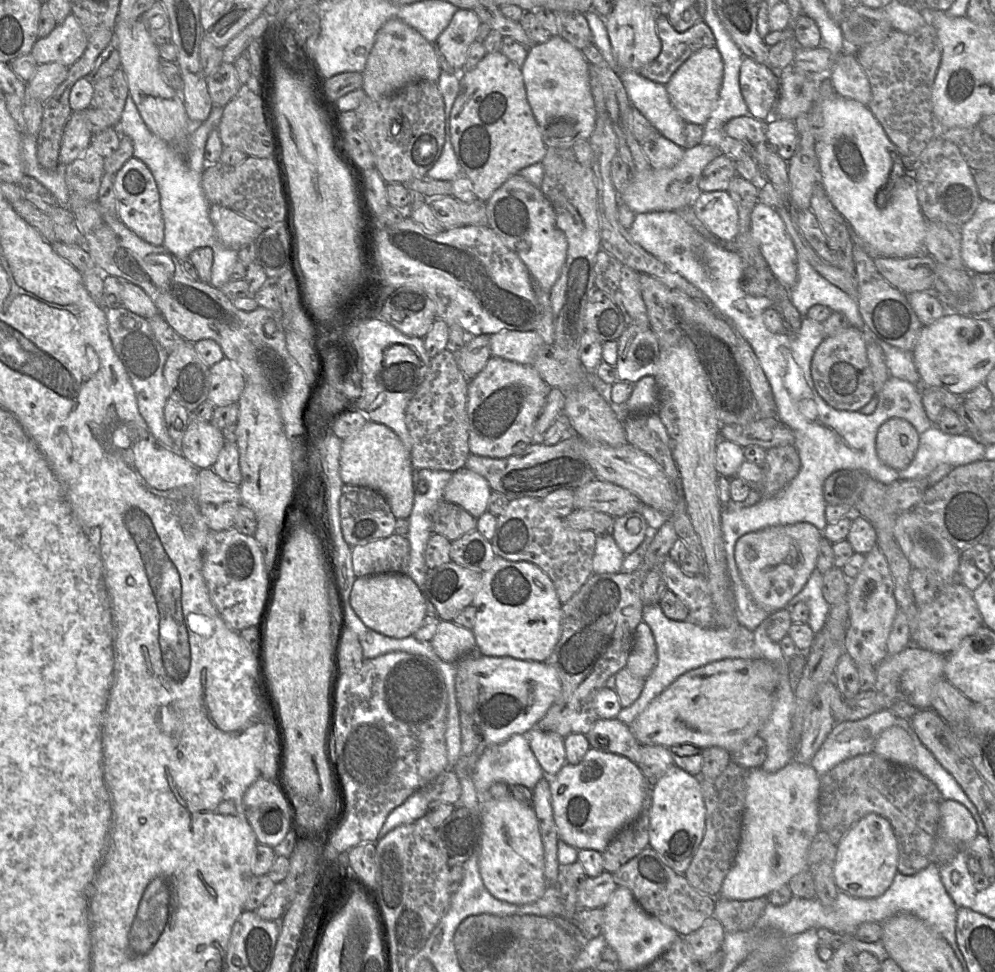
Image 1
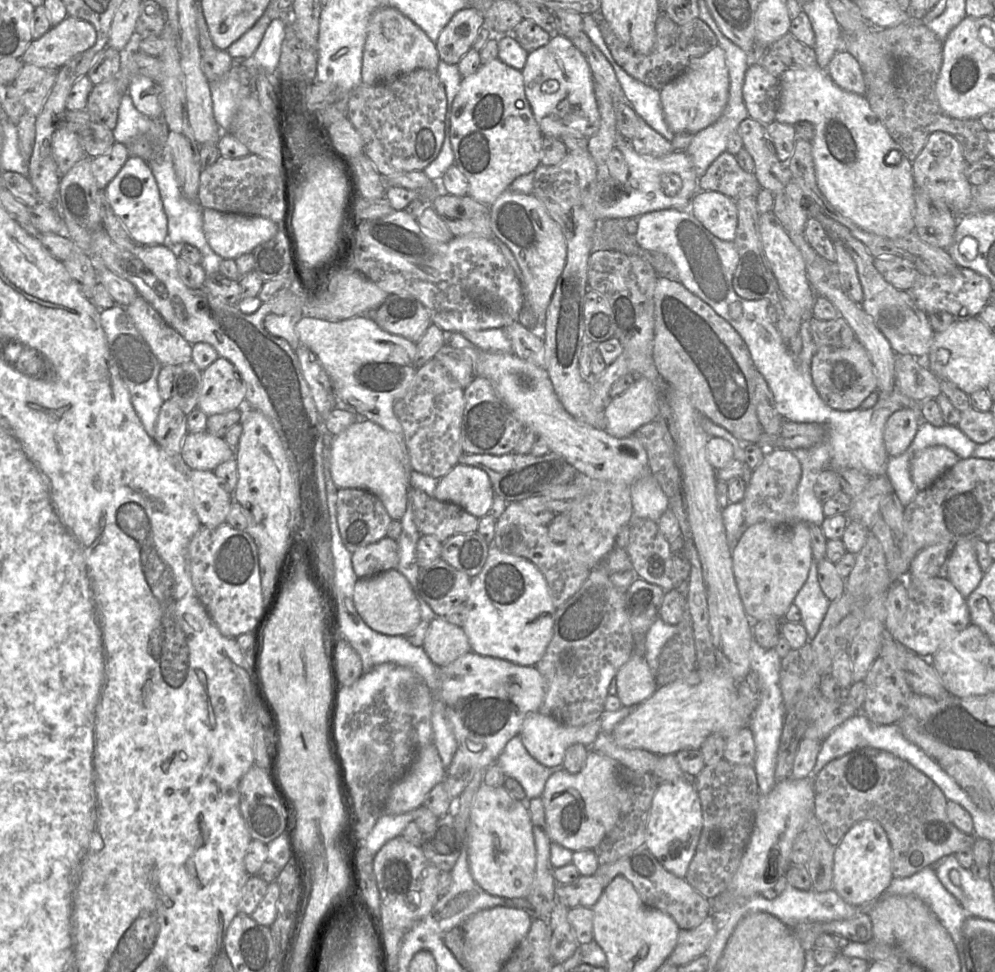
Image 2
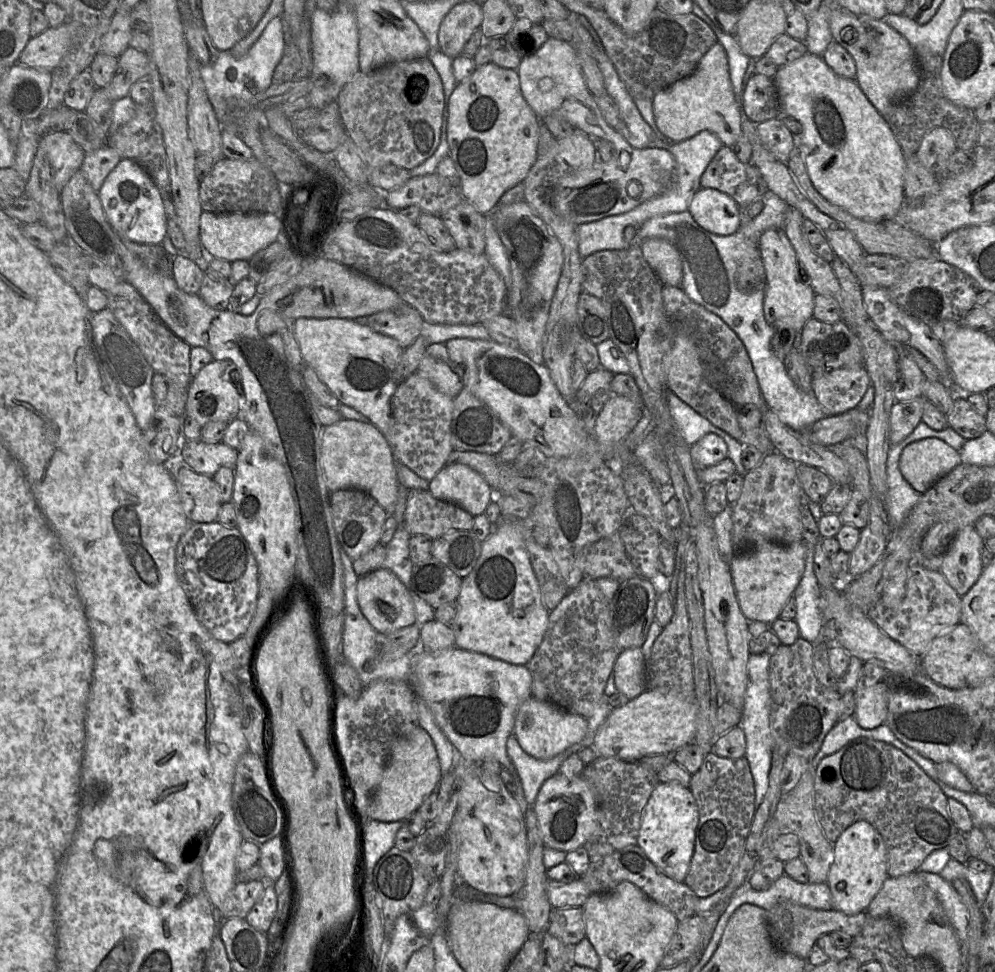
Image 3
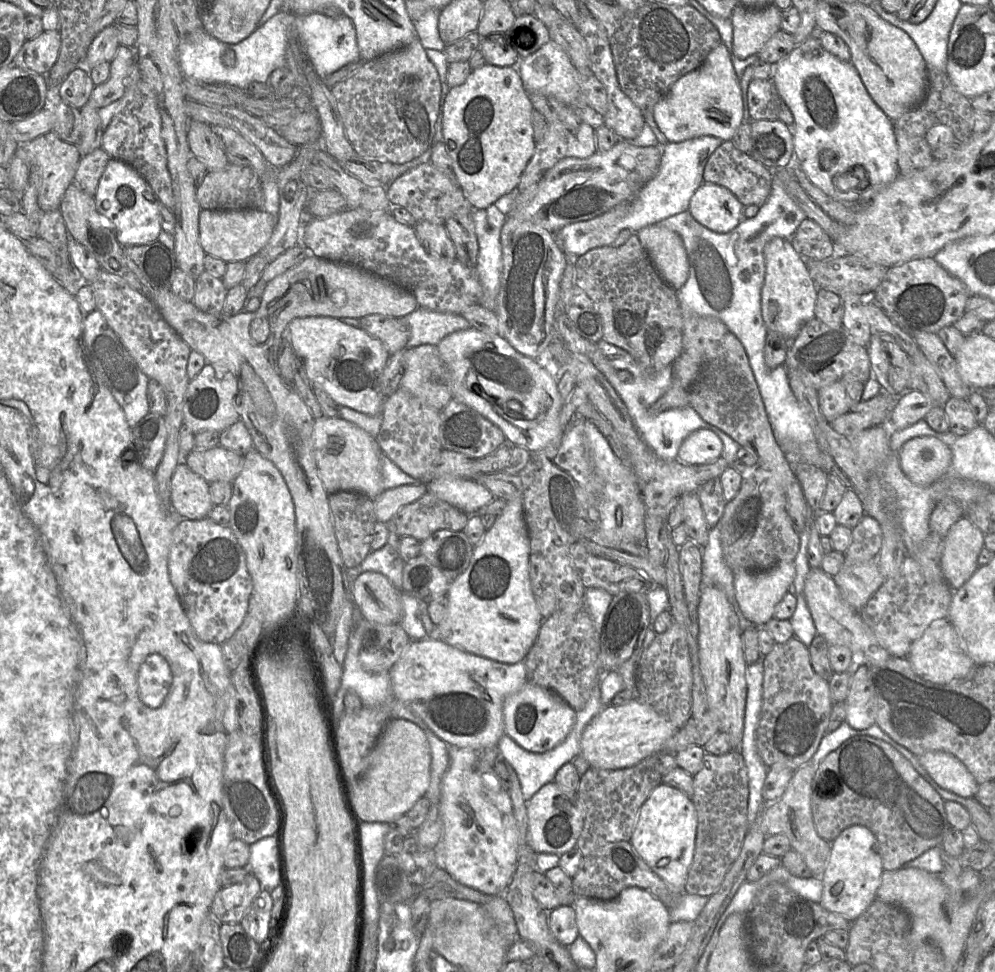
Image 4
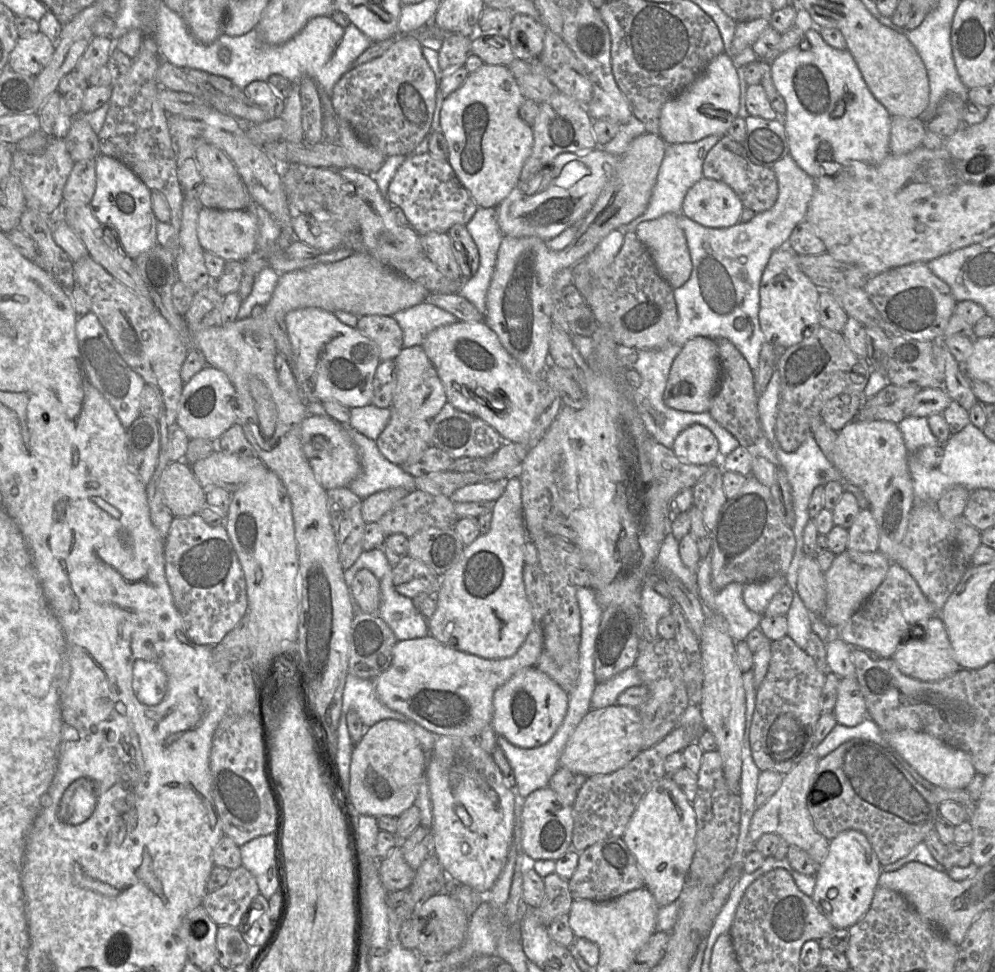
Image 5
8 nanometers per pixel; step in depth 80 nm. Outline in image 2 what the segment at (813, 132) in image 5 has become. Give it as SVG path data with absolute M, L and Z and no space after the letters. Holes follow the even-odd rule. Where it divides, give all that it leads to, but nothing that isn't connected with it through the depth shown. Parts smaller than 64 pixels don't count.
M818 65L789 67L779 76L779 84L775 120L792 125L805 120L814 126L811 143L817 184L829 203L876 235L896 238L915 232L912 162L873 112L866 96L843 90Z

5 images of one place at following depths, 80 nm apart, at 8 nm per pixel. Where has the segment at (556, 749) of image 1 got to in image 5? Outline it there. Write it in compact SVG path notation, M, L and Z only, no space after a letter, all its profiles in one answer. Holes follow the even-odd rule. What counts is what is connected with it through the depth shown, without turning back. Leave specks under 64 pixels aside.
M535 666L522 669L496 689L493 696L492 727L521 748L534 748L548 742L563 722L569 694Z

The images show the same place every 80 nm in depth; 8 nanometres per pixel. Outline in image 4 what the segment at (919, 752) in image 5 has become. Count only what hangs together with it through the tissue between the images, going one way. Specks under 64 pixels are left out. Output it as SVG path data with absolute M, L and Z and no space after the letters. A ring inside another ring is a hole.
M929 751L917 756L940 787L965 798L973 798L977 793L979 784L954 755L943 751Z

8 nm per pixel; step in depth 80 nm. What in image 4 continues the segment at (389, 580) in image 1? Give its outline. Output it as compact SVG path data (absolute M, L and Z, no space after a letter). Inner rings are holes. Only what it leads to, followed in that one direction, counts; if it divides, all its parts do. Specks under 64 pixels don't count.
M366 571L351 583L351 598L362 618L383 625L398 624L400 592L381 573Z

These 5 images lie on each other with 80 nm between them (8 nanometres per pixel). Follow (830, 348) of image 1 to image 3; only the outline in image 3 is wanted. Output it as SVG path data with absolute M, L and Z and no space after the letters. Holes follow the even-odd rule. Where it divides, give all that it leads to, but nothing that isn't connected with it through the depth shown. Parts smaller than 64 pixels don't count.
M864 366L812 372L812 392L827 417L857 408L870 385Z

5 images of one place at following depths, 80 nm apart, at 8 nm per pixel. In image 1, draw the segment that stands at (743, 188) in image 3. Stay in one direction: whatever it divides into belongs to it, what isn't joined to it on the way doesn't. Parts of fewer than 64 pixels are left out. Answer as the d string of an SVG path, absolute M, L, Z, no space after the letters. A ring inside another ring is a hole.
M722 154L703 169L699 188L702 192L728 191L730 182L736 175L735 160Z

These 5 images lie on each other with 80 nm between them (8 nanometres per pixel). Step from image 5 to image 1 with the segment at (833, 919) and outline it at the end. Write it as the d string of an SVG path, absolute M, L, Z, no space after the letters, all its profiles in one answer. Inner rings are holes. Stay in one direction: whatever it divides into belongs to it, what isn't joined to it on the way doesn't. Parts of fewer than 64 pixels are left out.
M870 813L857 821L837 844L834 880L840 891L857 898L882 895L898 873L898 844L891 823L885 817Z

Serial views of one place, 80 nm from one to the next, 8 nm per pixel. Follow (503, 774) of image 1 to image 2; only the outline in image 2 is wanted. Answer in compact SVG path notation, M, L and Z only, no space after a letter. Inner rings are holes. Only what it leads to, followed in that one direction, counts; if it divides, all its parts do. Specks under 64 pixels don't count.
M519 735L508 741L495 764L507 777L512 777L521 784L529 801L541 796L548 778L562 768L539 763L529 754Z

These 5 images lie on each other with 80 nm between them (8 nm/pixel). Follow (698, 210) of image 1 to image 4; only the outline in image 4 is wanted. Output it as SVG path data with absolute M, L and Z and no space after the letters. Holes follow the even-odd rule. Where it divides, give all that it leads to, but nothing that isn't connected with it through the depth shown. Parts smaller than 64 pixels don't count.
M703 182L693 194L688 210L708 229L728 233L744 219L744 207L728 188Z

